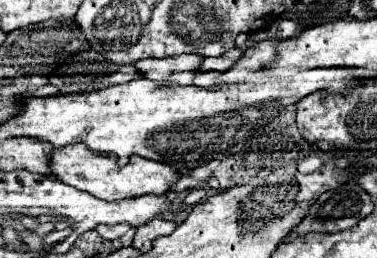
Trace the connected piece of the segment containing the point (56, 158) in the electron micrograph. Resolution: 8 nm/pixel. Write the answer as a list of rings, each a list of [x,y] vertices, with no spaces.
[[[85,143],[67,145],[63,149],[53,149],[49,155],[49,167],[51,175],[59,179],[65,185],[71,185],[75,189],[87,191],[99,199],[105,201],[119,201],[125,197],[137,197],[137,195],[161,195],[167,193],[171,187],[171,181],[175,181],[175,169],[161,161],[151,161],[139,155],[133,155],[125,165],[117,163],[115,155],[95,153],[87,149]]]

